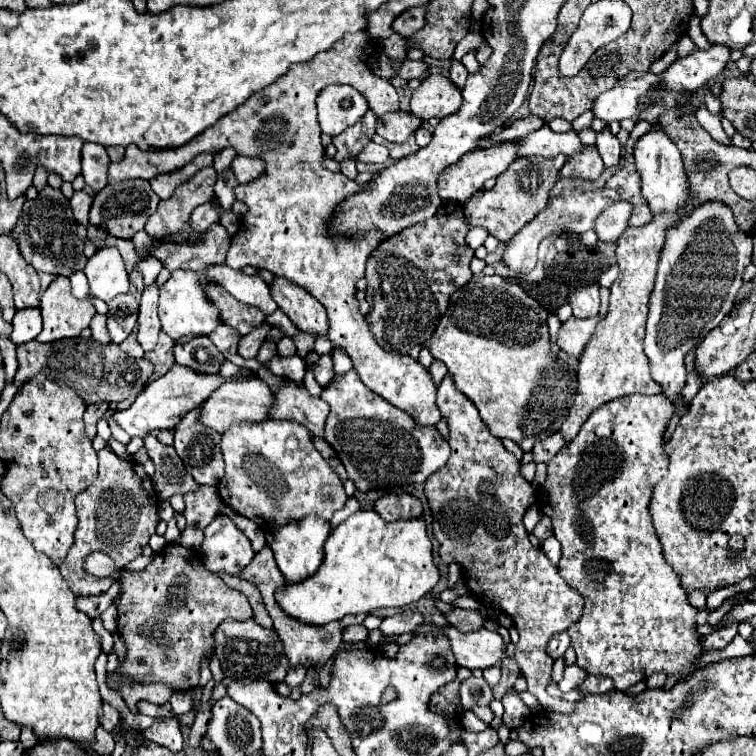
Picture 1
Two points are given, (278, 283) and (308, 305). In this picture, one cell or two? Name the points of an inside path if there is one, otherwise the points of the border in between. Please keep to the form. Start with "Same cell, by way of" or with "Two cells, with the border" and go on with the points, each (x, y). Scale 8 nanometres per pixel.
Same cell, by way of (295, 301), (302, 310)

